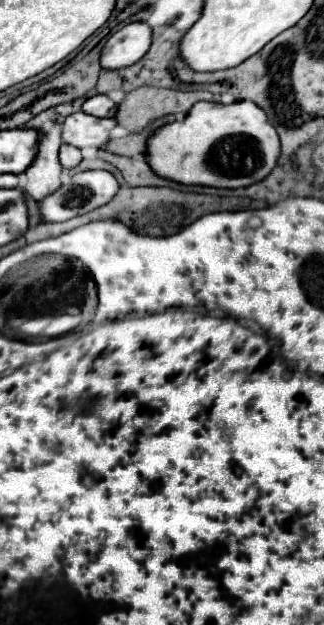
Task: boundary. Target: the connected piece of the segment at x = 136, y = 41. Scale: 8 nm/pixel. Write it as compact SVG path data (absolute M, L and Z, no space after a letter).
M133 21L111 35L101 51L103 69L121 69L137 63L151 45L151 27L147 21Z

